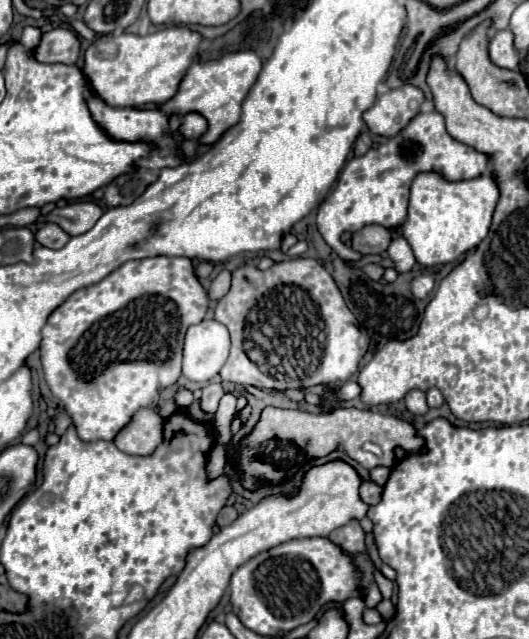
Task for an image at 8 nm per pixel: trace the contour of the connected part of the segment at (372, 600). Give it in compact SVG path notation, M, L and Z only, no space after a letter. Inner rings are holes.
M372 584L372 586L366 590L364 602L366 602L366 606L368 606L368 608L374 608L374 606L378 606L378 604L382 602L382 594L380 594L380 590L378 590L378 586L376 586L376 584Z

